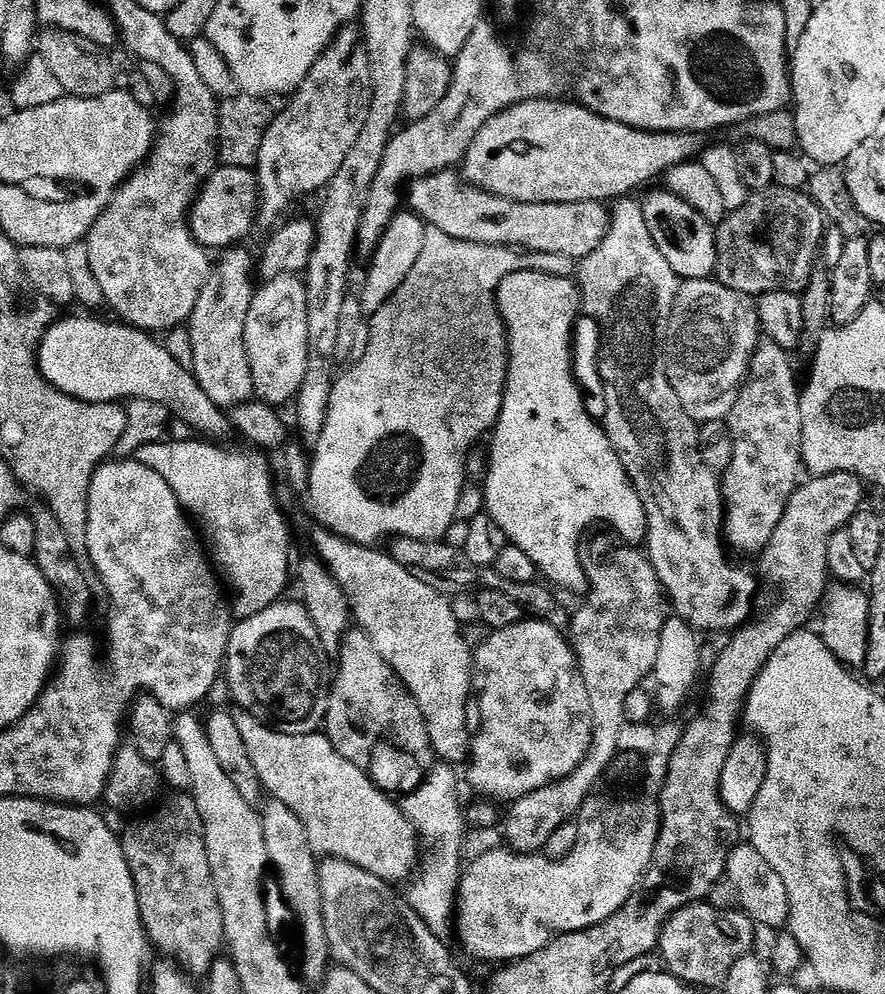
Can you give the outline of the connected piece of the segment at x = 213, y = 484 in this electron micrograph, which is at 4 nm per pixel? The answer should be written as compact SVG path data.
M197 438L192 441L144 445L134 456L140 463L150 466L158 474L162 474L162 478L166 478L170 490L174 490L185 513L198 525L215 567L222 570L223 579L228 579L236 591L236 597L231 597L230 600L233 617L245 620L254 614L262 614L262 610L277 603L283 597L280 595L288 588L288 580L290 584L288 524L284 521L284 512L276 501L275 490L272 489L269 457L260 450L223 452L220 448L223 447L219 443Z

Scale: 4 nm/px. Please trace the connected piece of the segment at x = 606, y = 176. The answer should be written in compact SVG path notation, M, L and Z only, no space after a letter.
M527 100L524 104L516 104L504 112L499 112L486 126L482 126L480 133L474 138L468 152L462 161L462 175L469 184L476 188L486 190L495 196L501 196L514 202L526 202L527 204L565 204L566 202L586 202L587 200L599 200L601 202L615 202L627 197L631 188L640 188L643 184L651 182L655 176L663 177L674 166L695 161L703 153L706 141L703 135L694 132L643 132L641 128L631 128L625 124L619 124L613 120L602 118L590 110L583 108L575 102L563 100Z

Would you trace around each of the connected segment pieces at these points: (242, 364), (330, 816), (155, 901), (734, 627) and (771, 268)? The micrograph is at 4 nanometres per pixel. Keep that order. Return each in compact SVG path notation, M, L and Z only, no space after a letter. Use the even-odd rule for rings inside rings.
M204 302L197 304L191 318L193 356L190 359L190 368L195 372L202 390L206 390L210 402L225 410L231 410L240 404L249 403L256 390L252 381L248 351L243 344L244 326L240 322L228 325L212 324L219 316L224 320L230 319L232 308L228 304L220 304L217 308L208 309L206 304Z
M240 710L237 713L234 723L238 726L238 734L242 734L248 760L254 762L261 789L271 799L290 806L290 810L298 814L302 826L306 826L306 838L310 838L310 846L317 857L350 862L389 882L407 881L417 871L422 844L414 826L406 818L403 807L397 801L395 804L390 798L392 796L376 785L354 762L347 761L326 735L291 736L269 728L249 712Z
M191 794L172 796L161 806L161 808L158 807L159 806L153 807L147 814L141 815L139 817L141 820L134 821L125 832L122 832L124 857L130 866L130 874L134 878L134 886L136 887L136 893L138 894L140 917L144 923L144 931L147 939L151 941L160 952L161 950L164 951L161 953L163 953L165 957L171 958L175 963L179 964L181 969L183 969L189 977L197 978L196 976L200 976L200 978L204 978L207 977L208 971L212 969L213 962L221 955L220 947L223 949L226 944L224 939L224 915L222 914L222 906L218 902L218 890L214 886L214 874L210 870L210 858L208 857L206 842L204 841L204 823L198 814L196 799L194 799Z
M688 446L688 470L674 470L674 476L636 476L632 483L642 498L648 519L646 553L657 571L675 615L694 630L735 633L753 619L756 576L744 564L735 564L726 547L724 514L726 505L717 473L704 463L698 446Z
M768 190L749 195L746 206L729 212L716 228L715 279L753 298L768 292L803 293L812 281L816 251L821 251L825 233L824 212L803 191Z

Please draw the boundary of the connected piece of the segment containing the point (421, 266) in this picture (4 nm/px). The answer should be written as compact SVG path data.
M428 226L426 242L422 254L418 258L409 276L402 282L399 290L381 306L376 315L371 317L369 330L369 346L360 361L351 365L332 385L328 416L320 440L314 445L310 456L307 495L312 496L312 508L316 511L319 523L329 532L336 533L344 540L352 540L355 544L376 546L389 538L409 536L415 540L443 541L448 527L458 519L456 511L460 508L460 491L466 481L467 460L469 453L477 447L480 439L487 437L495 429L496 419L500 417L504 393L508 387L508 331L504 328L504 319L496 305L496 291L507 276L515 272L550 272L563 274L569 278L578 272L578 261L566 258L566 254L542 254L534 252L521 254L511 248L495 248L493 244L475 244L462 242L458 238L450 238L450 234L442 234L442 230Z

